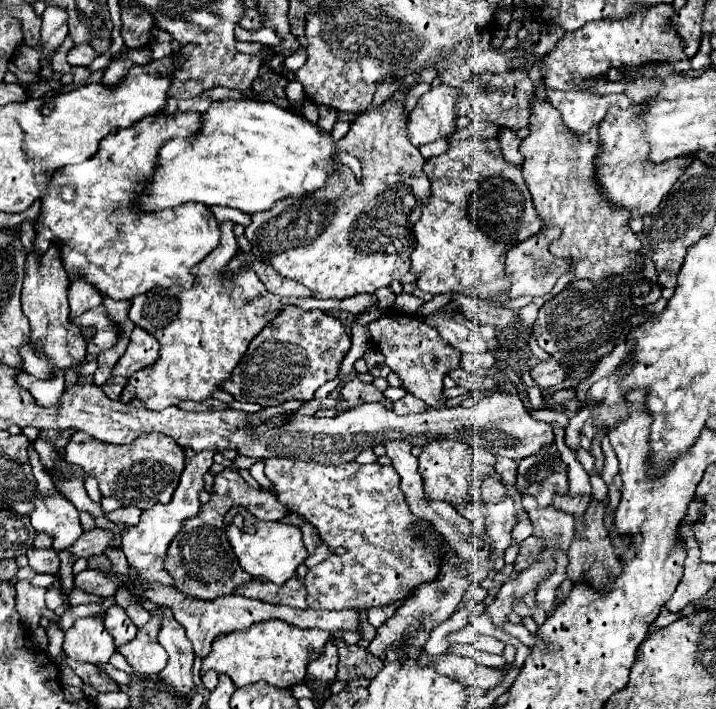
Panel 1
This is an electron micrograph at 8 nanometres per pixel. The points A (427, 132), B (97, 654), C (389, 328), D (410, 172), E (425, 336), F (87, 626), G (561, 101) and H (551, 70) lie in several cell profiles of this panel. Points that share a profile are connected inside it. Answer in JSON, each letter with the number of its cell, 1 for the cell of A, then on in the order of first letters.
{"A":1,"B":2,"C":3,"D":4,"E":3,"F":2,"G":5,"H":6}

